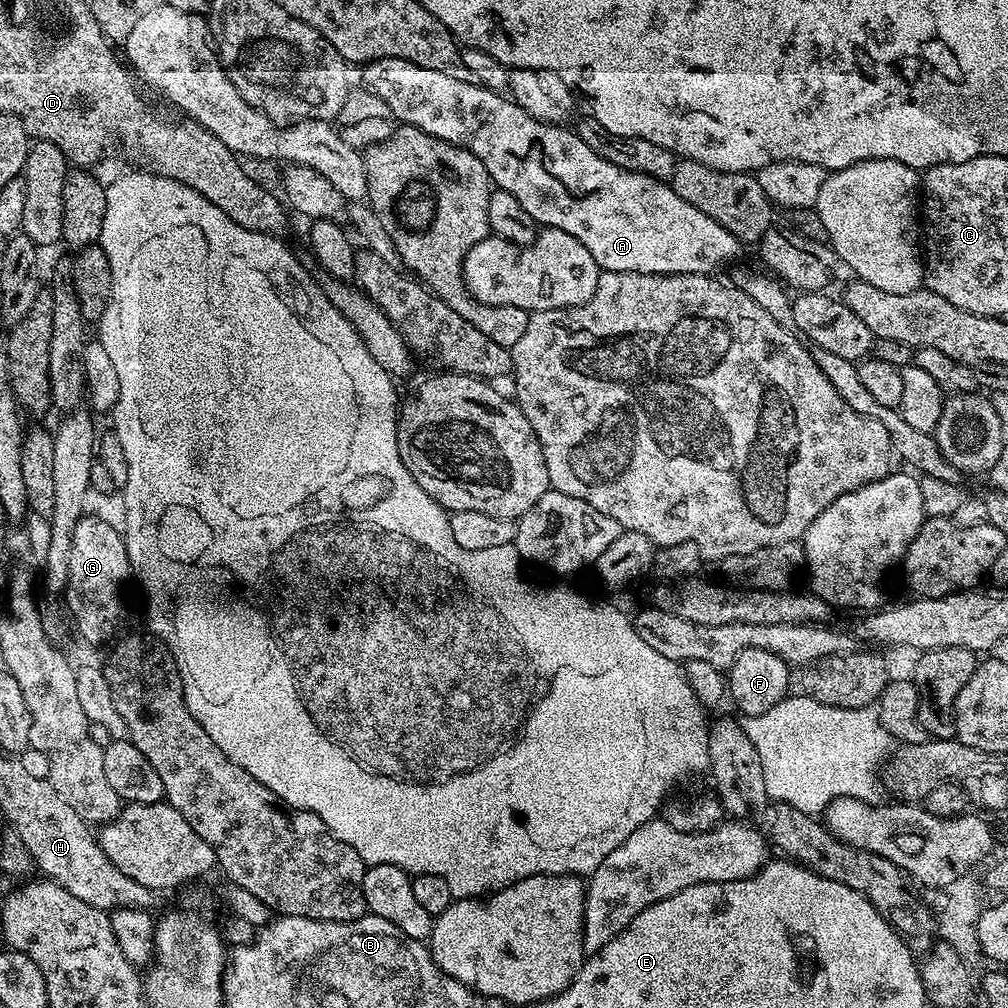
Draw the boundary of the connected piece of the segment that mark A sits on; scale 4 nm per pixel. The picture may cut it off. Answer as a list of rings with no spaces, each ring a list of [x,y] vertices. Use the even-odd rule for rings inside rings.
[[[404,59],[369,61],[361,72],[363,72],[363,85],[384,100],[399,123],[407,127],[421,129],[434,138],[444,140],[447,144],[456,144],[459,148],[465,148],[467,152],[474,154],[474,158],[478,158],[478,162],[482,162],[482,166],[486,166],[488,178],[497,189],[509,191],[515,198],[518,198],[518,202],[521,203],[523,209],[526,210],[527,214],[530,214],[530,218],[537,225],[549,225],[549,227],[558,230],[566,230],[568,234],[574,234],[574,238],[578,238],[578,242],[582,242],[582,246],[586,246],[586,250],[590,250],[590,254],[594,254],[594,262],[598,262],[598,266],[603,271],[637,272],[638,274],[690,274],[691,272],[712,274],[717,271],[715,268],[720,268],[723,264],[729,263],[728,265],[731,265],[733,263],[731,260],[742,251],[740,241],[736,240],[722,226],[718,226],[718,222],[714,222],[714,218],[706,218],[706,214],[702,214],[702,210],[694,210],[694,206],[682,202],[682,198],[678,198],[678,194],[674,194],[671,183],[656,180],[654,176],[632,173],[630,170],[614,166],[613,162],[608,162],[606,158],[599,157],[590,146],[586,146],[586,142],[571,127],[547,124],[538,118],[532,118],[530,114],[526,114],[526,110],[522,110],[522,106],[518,106],[515,100],[507,95],[492,92],[480,84],[458,81],[450,78],[450,74],[438,74],[438,70],[428,70],[425,67],[414,66],[413,63],[408,63]]]

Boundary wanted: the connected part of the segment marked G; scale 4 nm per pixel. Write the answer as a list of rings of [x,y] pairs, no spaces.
[[[81,516],[74,526],[70,546],[66,597],[68,608],[72,611],[72,620],[86,643],[100,644],[103,640],[113,639],[112,631],[120,616],[120,587],[129,576],[128,551],[122,533],[98,517]]]

